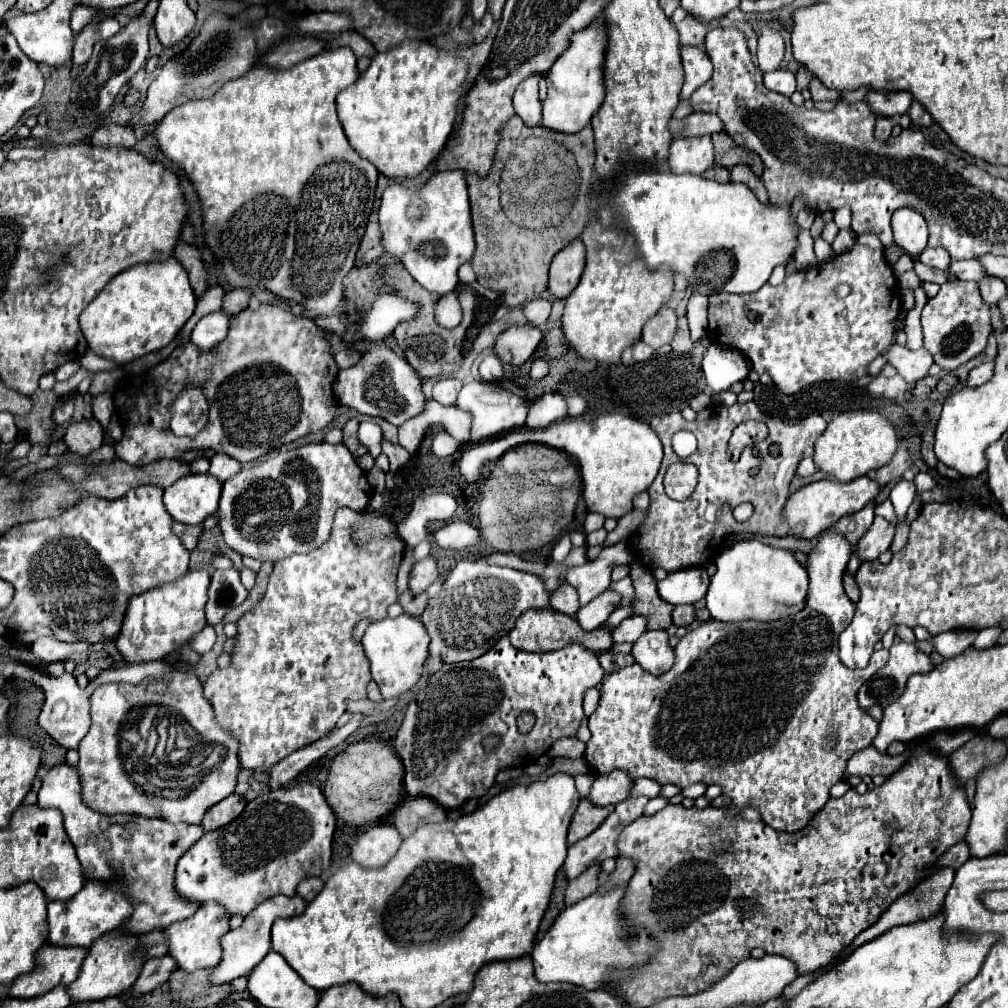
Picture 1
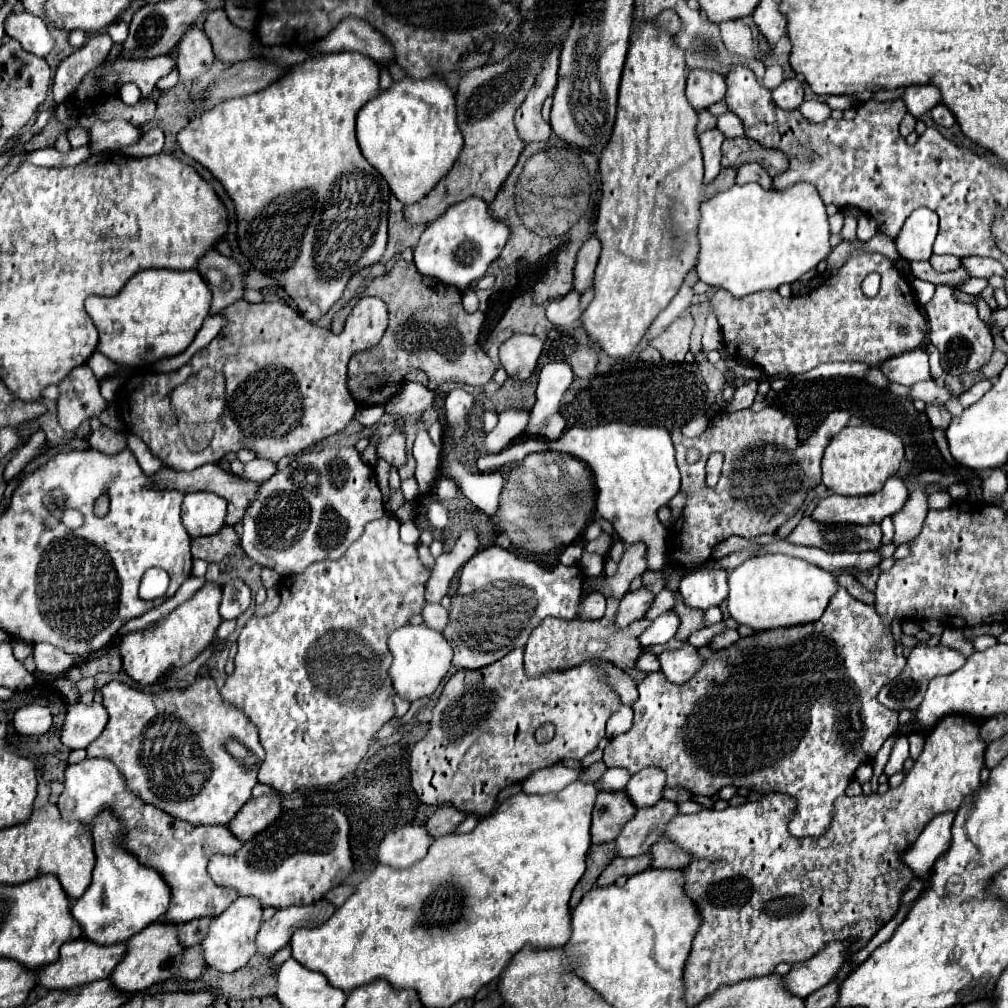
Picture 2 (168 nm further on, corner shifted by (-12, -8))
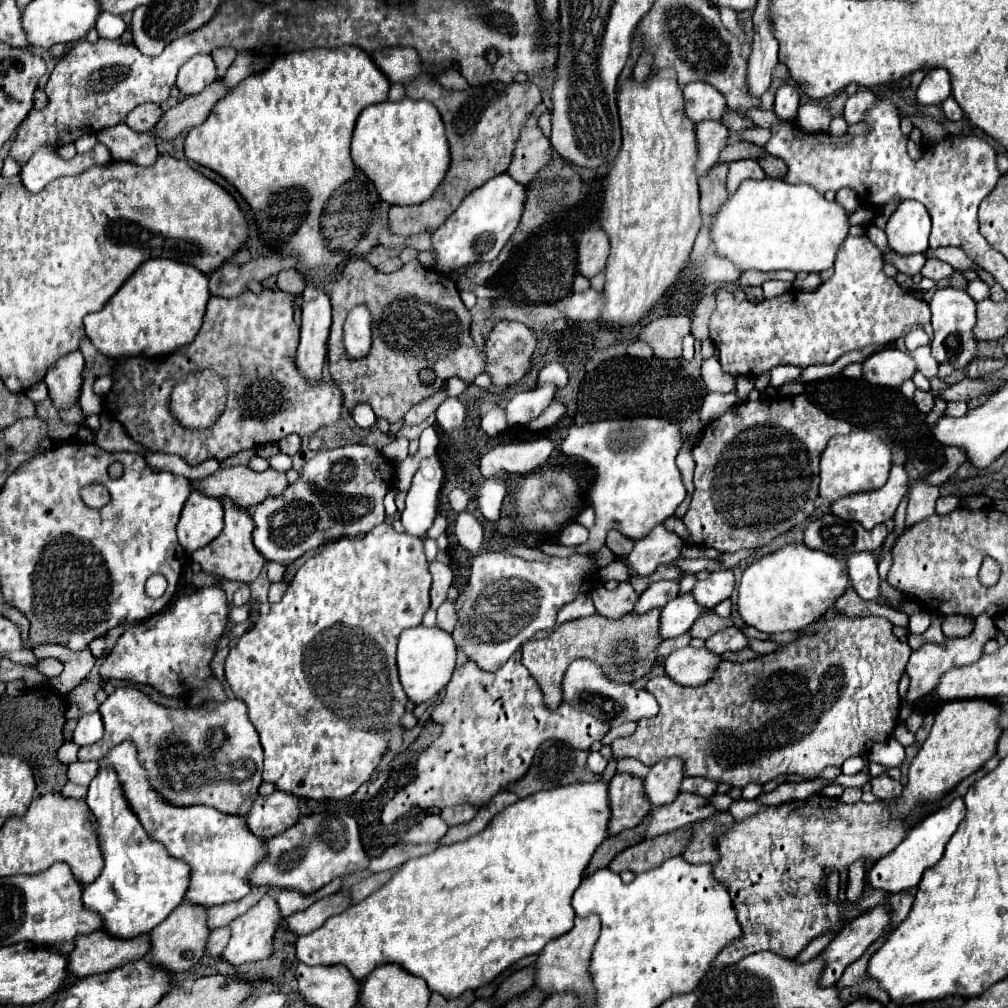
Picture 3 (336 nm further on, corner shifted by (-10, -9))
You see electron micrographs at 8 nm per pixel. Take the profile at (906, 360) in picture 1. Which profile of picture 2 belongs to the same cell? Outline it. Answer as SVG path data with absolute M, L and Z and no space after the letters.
M917 348L913 352L905 352L905 354L899 354L895 358L889 358L879 368L883 370L883 374L887 376L889 382L905 384L905 386L911 386L915 382L931 378L929 358L927 358L923 348Z

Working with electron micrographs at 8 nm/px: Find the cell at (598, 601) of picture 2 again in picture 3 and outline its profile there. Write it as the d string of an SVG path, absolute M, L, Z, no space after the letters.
M629 581L619 583L619 587L615 591L607 591L605 587L597 587L591 593L591 597L593 597L597 613L607 619L619 619L619 617L631 613L635 601L639 599L639 595L635 593L635 589L631 587Z

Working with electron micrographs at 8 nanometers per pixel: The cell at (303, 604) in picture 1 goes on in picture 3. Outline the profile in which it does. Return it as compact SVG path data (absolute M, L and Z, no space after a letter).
M389 523L377 525L373 531L369 531L367 535L355 541L339 539L335 543L327 543L325 547L317 549L297 569L283 599L279 603L273 603L271 611L265 617L259 617L253 629L247 631L243 637L239 637L237 645L231 649L225 661L225 679L231 691L235 693L235 697L247 705L249 719L261 737L261 745L265 751L263 781L269 781L279 791L291 793L295 797L343 799L343 797L353 795L359 789L359 785L371 779L373 769L379 765L381 755L387 751L387 743L395 735L403 733L399 723L401 723L401 715L405 713L407 695L399 683L397 665L395 665L395 647L397 647L397 637L403 629L417 627L421 623L423 613L429 609L429 589L431 589L431 573L429 573L429 563L423 553L423 539L411 537L407 533L397 533Z

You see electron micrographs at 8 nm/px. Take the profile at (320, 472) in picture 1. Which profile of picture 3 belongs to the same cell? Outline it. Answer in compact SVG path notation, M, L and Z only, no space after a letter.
M353 443L331 451L319 451L303 463L295 483L289 483L281 495L267 497L257 505L253 513L255 549L267 561L291 565L325 541L365 535L385 521L383 497L393 485L393 477L393 465L387 463L375 447Z

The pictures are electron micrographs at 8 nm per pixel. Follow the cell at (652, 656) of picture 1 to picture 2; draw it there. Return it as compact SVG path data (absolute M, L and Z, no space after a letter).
M685 644L679 650L665 650L659 654L661 672L667 676L673 684L685 684L689 682L695 672L703 666L703 658L699 656L697 648L691 644Z

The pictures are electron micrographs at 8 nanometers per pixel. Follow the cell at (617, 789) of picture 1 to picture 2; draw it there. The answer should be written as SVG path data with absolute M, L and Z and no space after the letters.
M649 766L643 768L641 772L633 774L629 784L627 784L627 794L633 800L633 804L637 808L645 808L645 806L653 806L663 798L663 790L665 790L665 772Z

